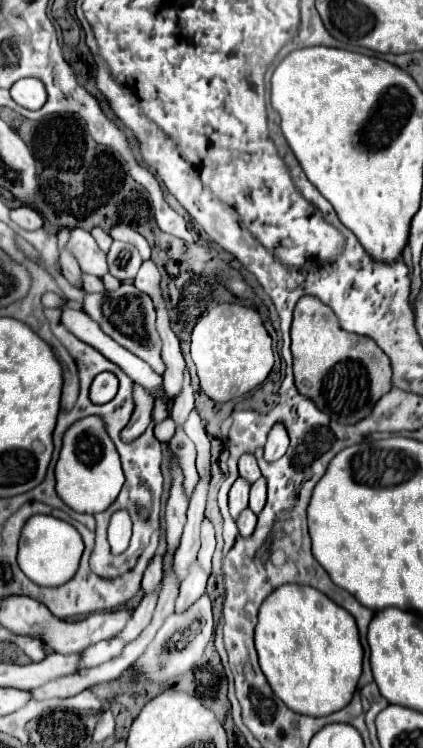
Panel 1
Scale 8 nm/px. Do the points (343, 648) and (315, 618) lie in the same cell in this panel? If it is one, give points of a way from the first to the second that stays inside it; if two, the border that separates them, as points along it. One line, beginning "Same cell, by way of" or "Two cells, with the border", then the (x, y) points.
Same cell, by way of (320, 623)

